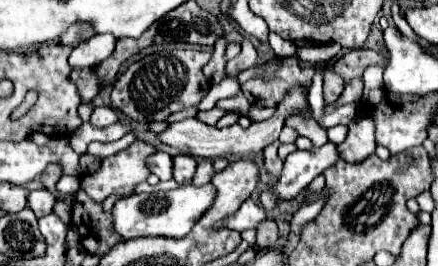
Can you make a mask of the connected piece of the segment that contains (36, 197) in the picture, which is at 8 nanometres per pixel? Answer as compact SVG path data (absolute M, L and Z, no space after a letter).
M35 190L35 192L29 192L29 208L35 212L37 218L41 216L47 216L53 212L53 206L55 206L55 196L47 190Z

